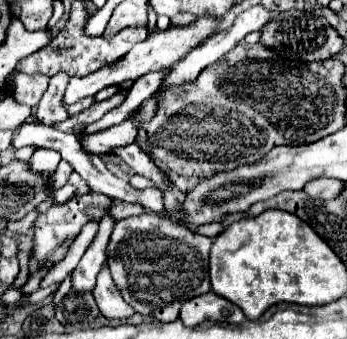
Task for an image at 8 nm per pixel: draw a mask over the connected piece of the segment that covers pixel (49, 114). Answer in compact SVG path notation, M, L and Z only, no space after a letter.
M65 72L51 78L47 92L43 94L41 102L37 104L37 120L39 122L57 124L57 122L63 122L69 118L69 114L61 106L61 98L63 98L63 90L65 90L67 82L69 82L69 76Z

